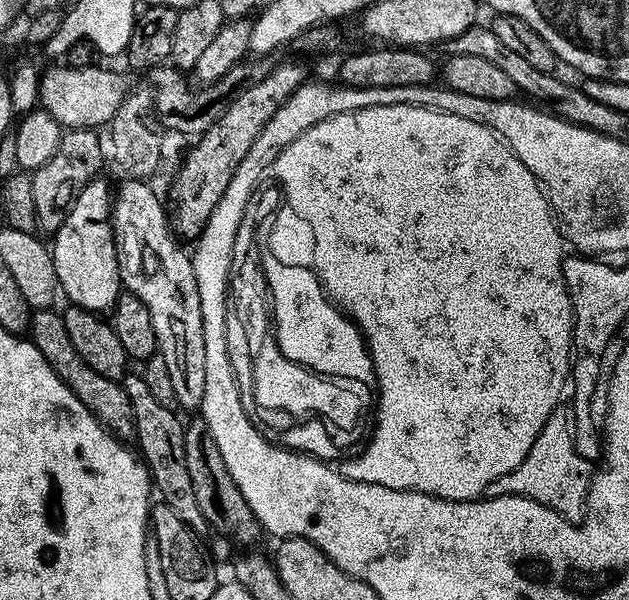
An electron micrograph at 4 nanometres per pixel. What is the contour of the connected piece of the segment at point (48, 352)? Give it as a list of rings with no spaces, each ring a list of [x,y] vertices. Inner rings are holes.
[[[54,308],[36,309],[31,315],[31,328],[29,339],[45,355],[45,363],[53,367],[56,375],[66,383],[69,391],[85,403],[85,407],[95,416],[114,437],[131,439],[135,436],[135,420],[133,419],[133,407],[129,403],[129,395],[123,390],[120,382],[113,379],[105,379],[105,375],[97,375],[81,355],[77,355],[77,347],[69,339],[69,331],[65,331],[62,312]],[[128,437],[128,438],[127,438]]]

